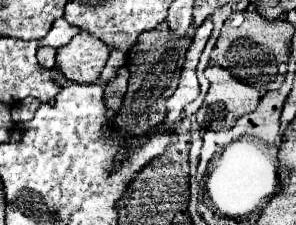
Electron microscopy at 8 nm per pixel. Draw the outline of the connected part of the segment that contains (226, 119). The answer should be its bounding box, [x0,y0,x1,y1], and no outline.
[196,65,260,131]

